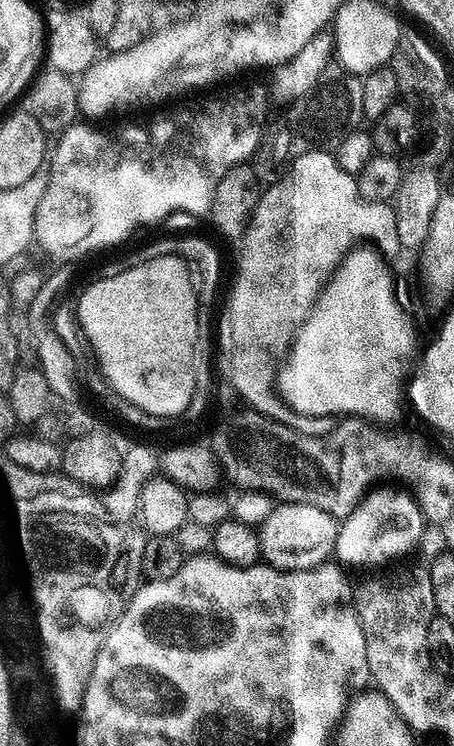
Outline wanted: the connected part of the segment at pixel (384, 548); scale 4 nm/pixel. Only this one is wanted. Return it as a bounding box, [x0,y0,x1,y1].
[335,487,426,566]

